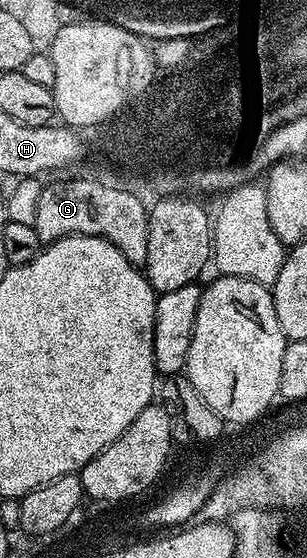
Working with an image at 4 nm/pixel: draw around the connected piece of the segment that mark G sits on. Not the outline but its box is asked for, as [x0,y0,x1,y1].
[33,178,149,266]

